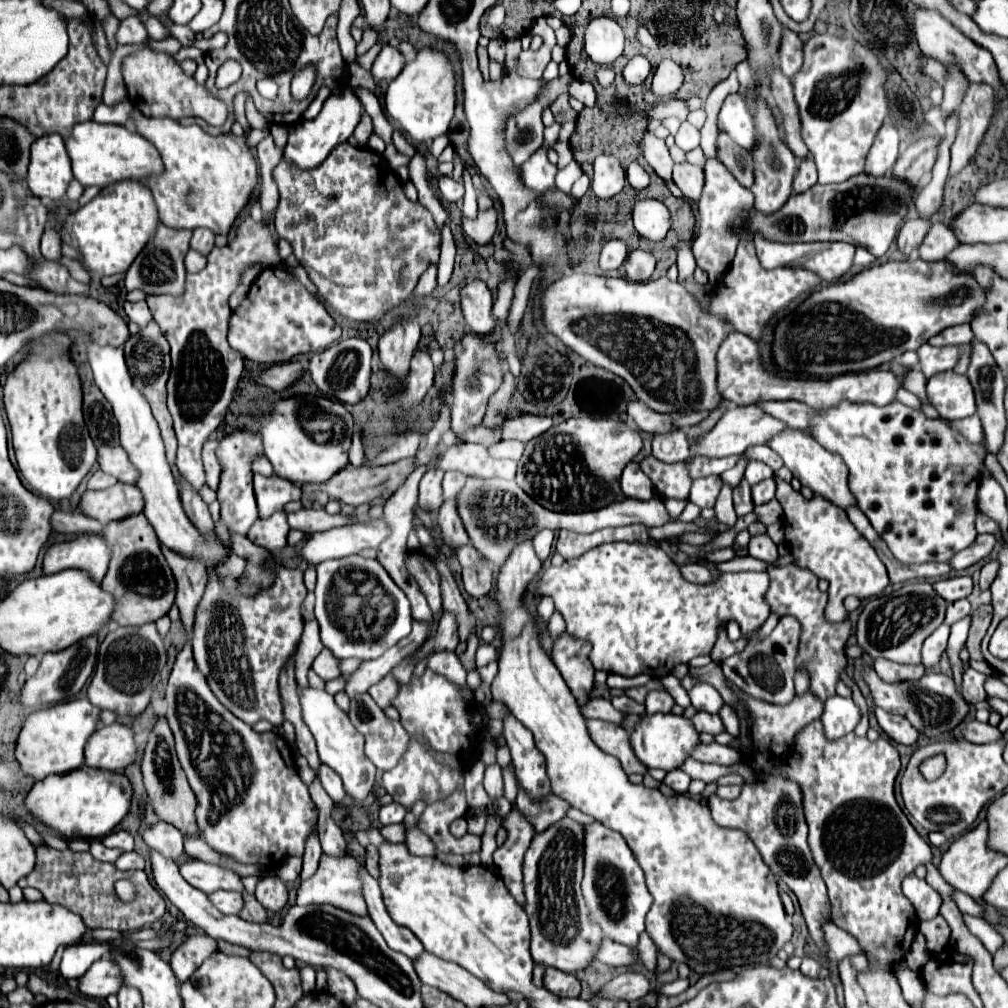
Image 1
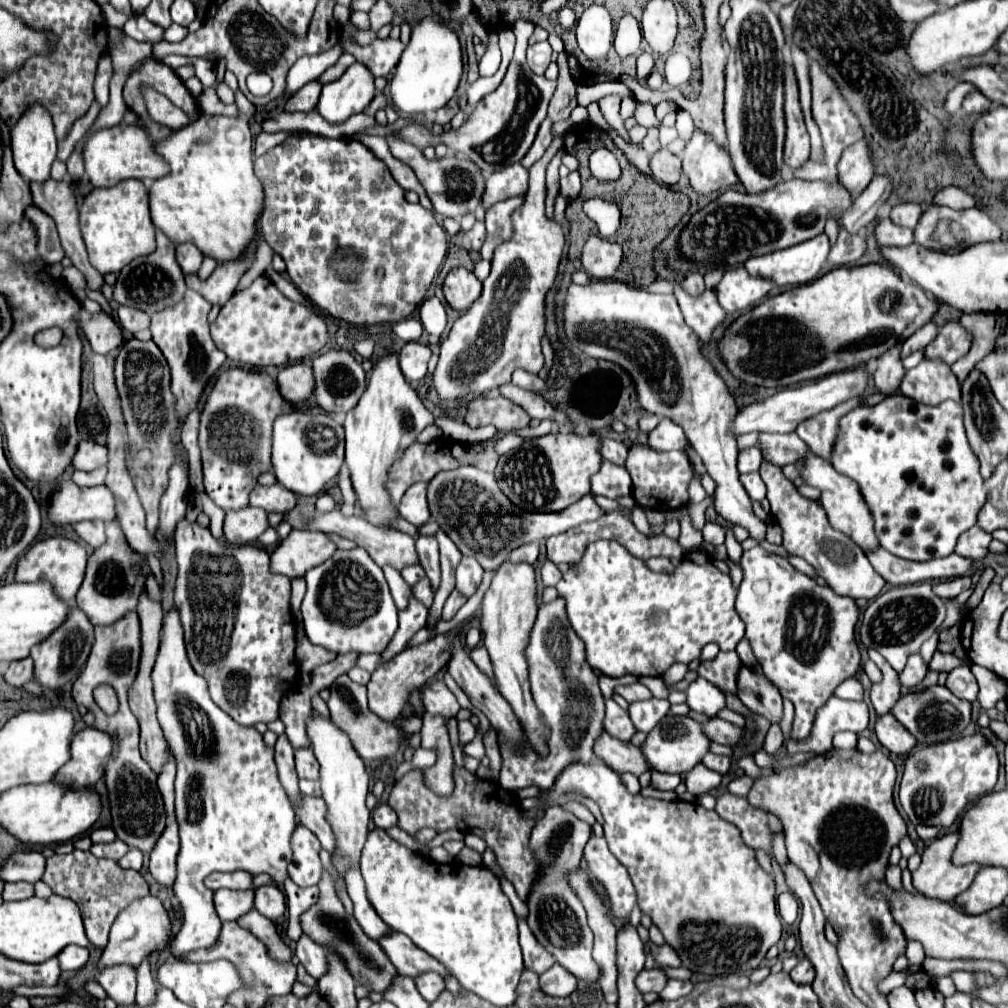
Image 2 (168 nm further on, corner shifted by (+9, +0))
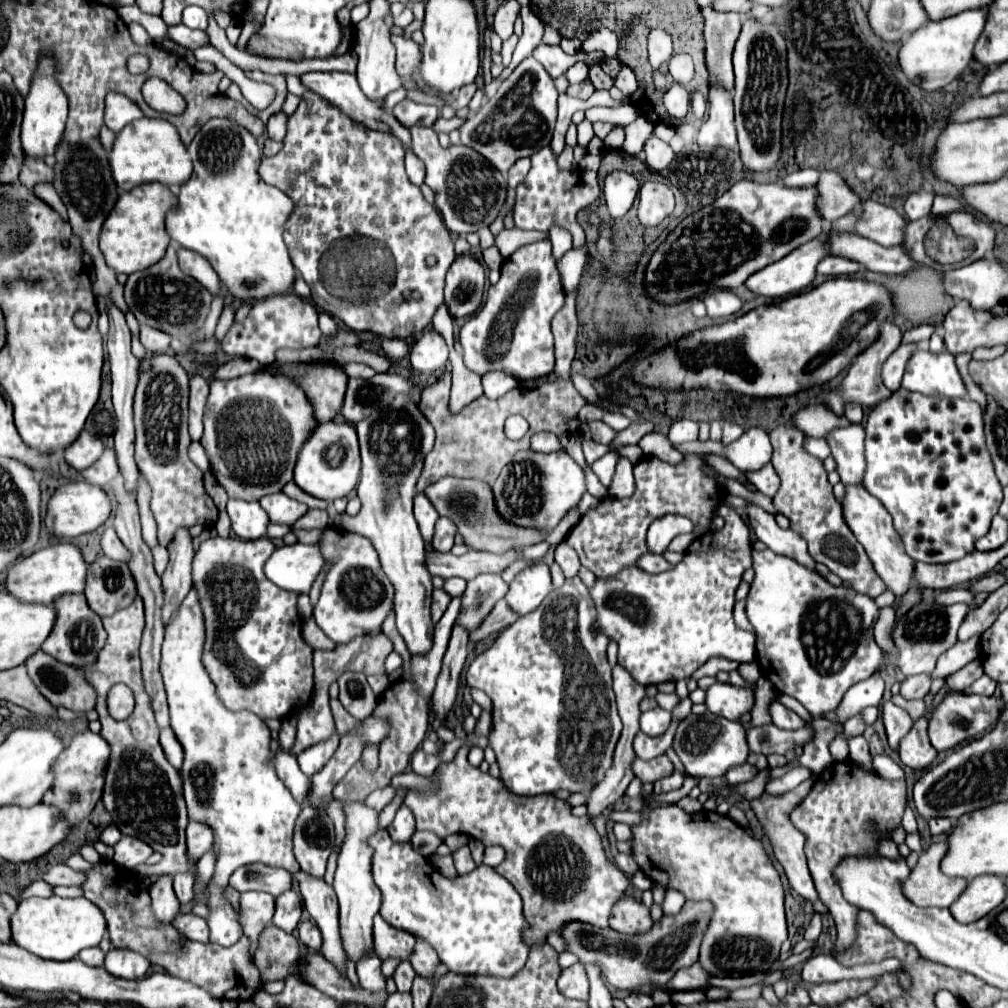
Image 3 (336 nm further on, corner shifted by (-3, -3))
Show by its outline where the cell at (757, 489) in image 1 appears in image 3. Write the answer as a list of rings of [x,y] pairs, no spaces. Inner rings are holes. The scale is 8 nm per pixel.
[[[772,463],[764,465],[764,469],[756,469],[752,473],[746,473],[746,479],[750,483],[754,483],[758,487],[758,491],[764,493],[764,495],[768,495],[768,497],[774,497],[774,493],[780,487],[780,479],[778,479]]]

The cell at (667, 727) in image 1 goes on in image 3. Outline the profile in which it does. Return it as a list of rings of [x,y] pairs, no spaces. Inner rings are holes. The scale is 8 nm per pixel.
[[[704,713],[704,715],[688,715],[676,729],[674,735],[674,751],[682,759],[686,771],[690,775],[700,777],[724,777],[730,767],[746,763],[750,749],[746,741],[746,729],[740,721],[730,721],[726,717]]]

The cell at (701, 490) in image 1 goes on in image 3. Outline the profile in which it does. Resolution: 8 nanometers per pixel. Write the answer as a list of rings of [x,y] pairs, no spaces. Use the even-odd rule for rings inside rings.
[[[720,504],[724,527],[692,541],[684,559],[660,573],[648,575],[638,567],[624,567],[618,575],[598,579],[590,595],[598,611],[598,627],[618,641],[618,661],[640,685],[658,685],[690,677],[710,657],[754,661],[756,637],[734,625],[734,593],[746,567],[752,567],[750,529],[742,517]]]

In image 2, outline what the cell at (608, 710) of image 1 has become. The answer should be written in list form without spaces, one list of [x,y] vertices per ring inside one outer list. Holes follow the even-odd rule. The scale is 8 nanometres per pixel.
[[[606,700],[606,716],[604,716],[604,730],[618,738],[618,740],[630,740],[636,728],[632,726],[632,720],[626,710],[622,710],[614,700]]]

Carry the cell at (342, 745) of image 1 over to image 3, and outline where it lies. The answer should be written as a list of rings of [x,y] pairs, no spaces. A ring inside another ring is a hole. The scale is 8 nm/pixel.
[[[364,801],[344,803],[346,811],[346,839],[344,847],[338,855],[338,869],[334,875],[334,891],[338,895],[340,905],[340,937],[344,937],[344,949],[348,949],[348,957],[354,963],[366,959],[372,953],[372,919],[380,909],[380,891],[372,881],[370,863],[372,863],[372,849],[366,845],[366,839],[378,831],[378,811],[368,809]]]

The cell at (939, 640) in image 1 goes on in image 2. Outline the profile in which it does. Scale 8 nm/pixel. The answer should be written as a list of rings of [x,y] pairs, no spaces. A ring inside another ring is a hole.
[[[916,652],[908,658],[908,664],[900,674],[900,682],[902,682],[904,688],[914,688],[916,684],[920,684],[924,680],[926,672],[928,672],[928,666],[924,664],[920,652]]]

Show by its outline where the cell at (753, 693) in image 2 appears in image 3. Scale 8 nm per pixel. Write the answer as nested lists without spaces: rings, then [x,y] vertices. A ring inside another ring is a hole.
[[[774,701],[770,705],[770,715],[772,715],[772,723],[780,729],[800,729],[800,727],[804,727],[804,719],[800,719],[794,711],[786,709],[778,701]]]

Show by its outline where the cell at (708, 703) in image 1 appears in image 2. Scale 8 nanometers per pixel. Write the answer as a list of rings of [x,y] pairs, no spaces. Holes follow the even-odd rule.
[[[696,678],[686,690],[686,704],[690,706],[690,710],[702,712],[712,718],[718,714],[718,710],[726,706],[726,700],[720,688],[716,688],[712,682],[704,678]]]

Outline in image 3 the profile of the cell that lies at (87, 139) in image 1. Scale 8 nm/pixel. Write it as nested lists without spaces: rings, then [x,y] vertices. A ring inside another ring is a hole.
[[[142,117],[128,123],[116,137],[110,153],[110,167],[120,191],[132,191],[140,183],[158,181],[162,185],[182,185],[192,175],[192,161],[176,127],[164,119]]]

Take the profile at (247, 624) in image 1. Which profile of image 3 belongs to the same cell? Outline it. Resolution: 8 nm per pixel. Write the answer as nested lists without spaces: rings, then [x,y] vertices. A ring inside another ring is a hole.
[[[214,537],[200,545],[192,563],[194,587],[198,589],[202,611],[206,617],[206,645],[204,645],[204,667],[216,685],[218,699],[232,711],[252,711],[260,719],[282,719],[294,707],[312,693],[314,673],[312,673],[312,649],[302,639],[302,621],[296,611],[298,593],[280,589],[272,585],[262,567],[272,555],[274,543],[266,537],[256,541],[222,539]]]

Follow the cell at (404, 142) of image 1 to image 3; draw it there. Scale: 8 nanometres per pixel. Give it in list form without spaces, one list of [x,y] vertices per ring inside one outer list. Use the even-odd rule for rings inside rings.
[[[404,99],[400,101],[394,109],[392,115],[406,127],[410,129],[412,125],[424,125],[424,127],[432,127],[436,123],[436,119],[440,117],[440,109],[434,105],[422,105],[422,103],[414,103],[412,99]]]

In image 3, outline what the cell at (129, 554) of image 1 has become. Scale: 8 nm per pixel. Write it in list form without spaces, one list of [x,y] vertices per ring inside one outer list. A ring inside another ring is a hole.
[[[100,557],[88,565],[88,605],[100,617],[128,607],[134,597],[136,585],[126,563]]]

